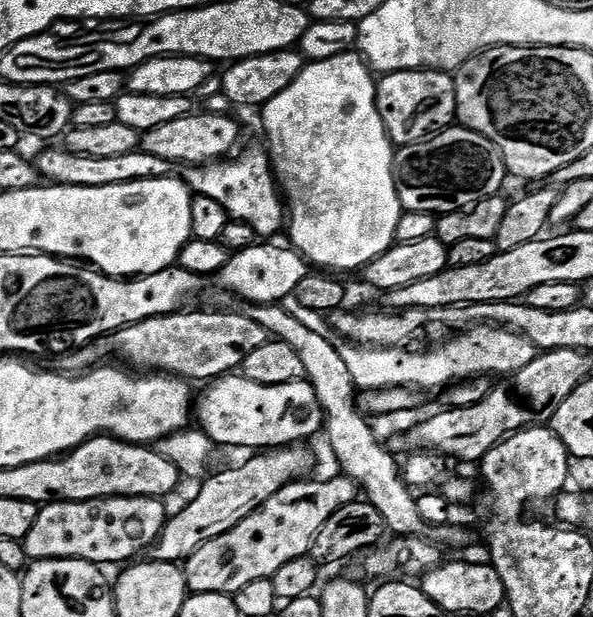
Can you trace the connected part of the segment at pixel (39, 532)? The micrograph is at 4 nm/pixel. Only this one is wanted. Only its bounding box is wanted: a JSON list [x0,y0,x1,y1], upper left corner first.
[22,497,168,567]

